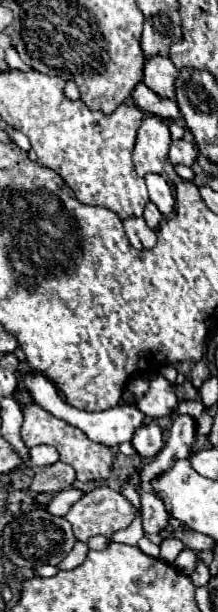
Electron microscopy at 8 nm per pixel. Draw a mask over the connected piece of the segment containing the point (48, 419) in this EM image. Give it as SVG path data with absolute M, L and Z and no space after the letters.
M34 403L25 406L23 418L21 436L23 436L23 442L29 448L33 448L37 444L51 444L51 446L55 446L59 450L61 462L69 464L77 472L77 480L81 480L81 482L99 482L99 480L107 480L109 478L111 450L107 446L99 446L97 442L91 442L79 428L73 428L67 422L63 422L59 418L53 418L51 414Z

